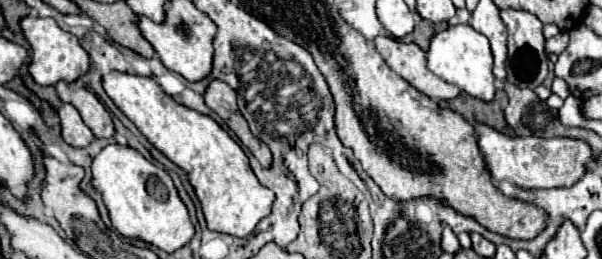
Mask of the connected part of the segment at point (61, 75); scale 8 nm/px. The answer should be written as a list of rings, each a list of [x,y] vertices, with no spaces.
[[[25,17],[21,21],[25,39],[31,45],[31,65],[29,73],[39,85],[55,85],[57,81],[77,81],[89,71],[89,53],[81,47],[73,33],[63,31],[55,19],[35,19]]]

